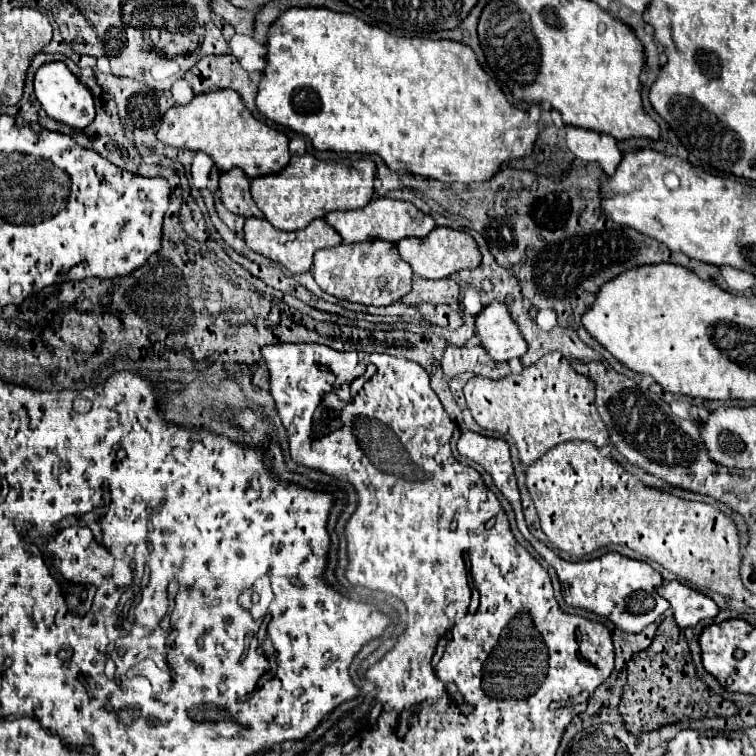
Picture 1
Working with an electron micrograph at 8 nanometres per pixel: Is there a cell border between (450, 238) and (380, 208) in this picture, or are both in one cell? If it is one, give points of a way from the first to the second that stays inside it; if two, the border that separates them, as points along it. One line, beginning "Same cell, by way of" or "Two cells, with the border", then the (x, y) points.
Two cells, with the border (397, 244), (402, 239), (408, 237), (424, 238), (426, 235), (428, 235), (428, 233), (430, 233), (430, 231), (433, 231), (437, 227)

